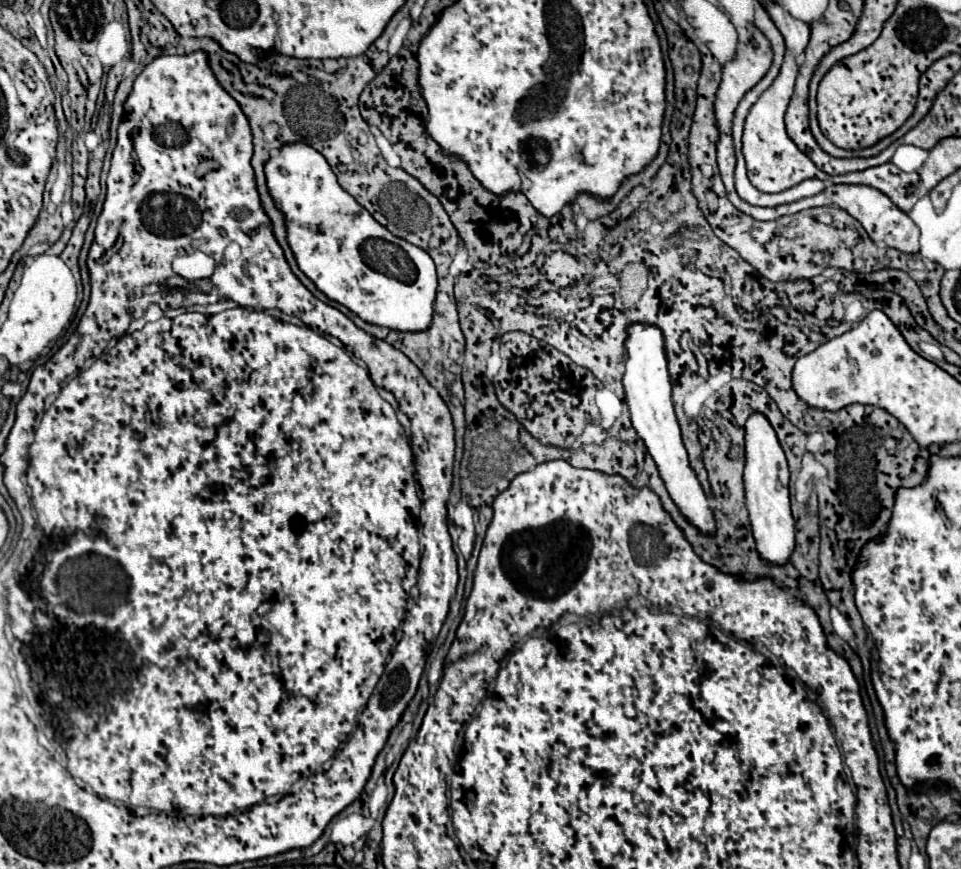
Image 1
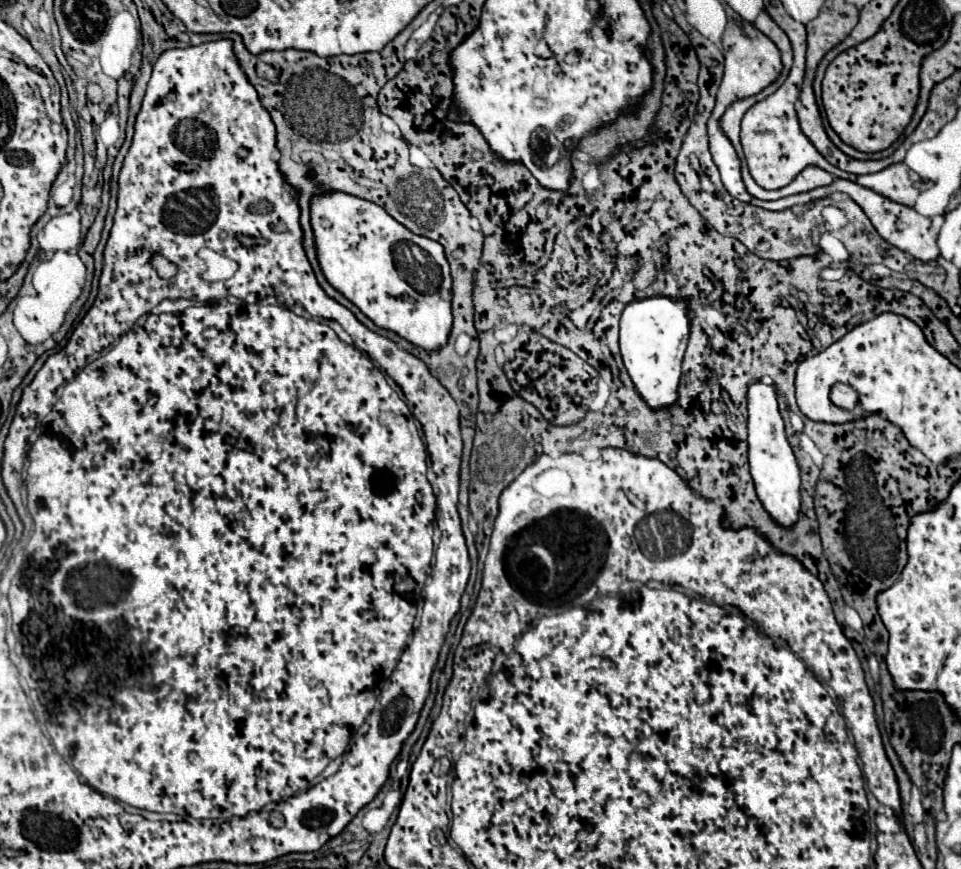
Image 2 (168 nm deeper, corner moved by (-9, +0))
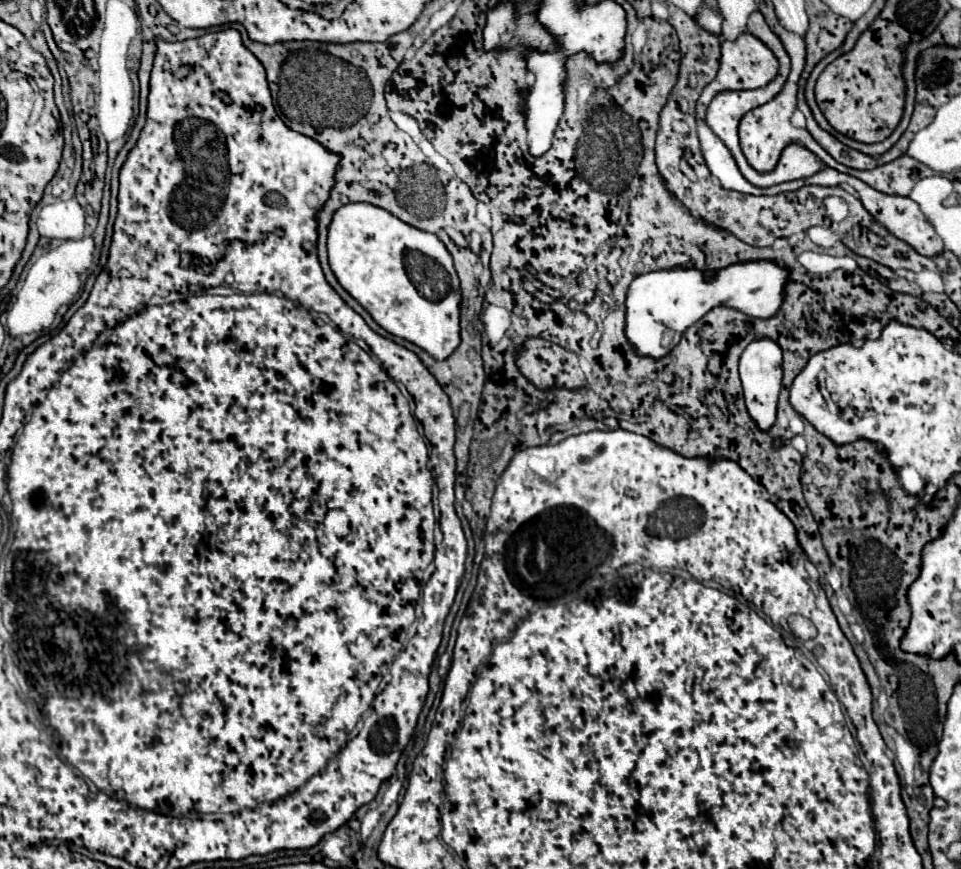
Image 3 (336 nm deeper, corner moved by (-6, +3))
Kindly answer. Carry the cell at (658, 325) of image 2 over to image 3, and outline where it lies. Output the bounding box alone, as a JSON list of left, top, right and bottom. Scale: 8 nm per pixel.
[625,261,789,357]

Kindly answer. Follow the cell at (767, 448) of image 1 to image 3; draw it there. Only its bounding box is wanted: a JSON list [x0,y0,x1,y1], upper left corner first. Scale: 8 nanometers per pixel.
[739,339,783,431]

